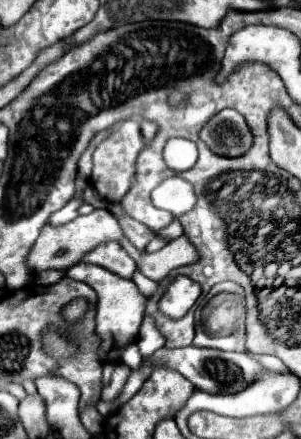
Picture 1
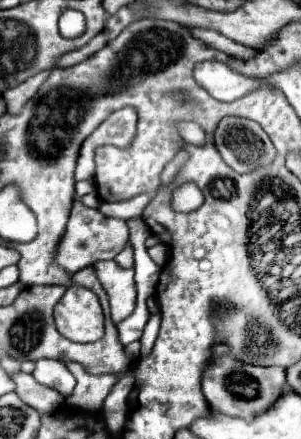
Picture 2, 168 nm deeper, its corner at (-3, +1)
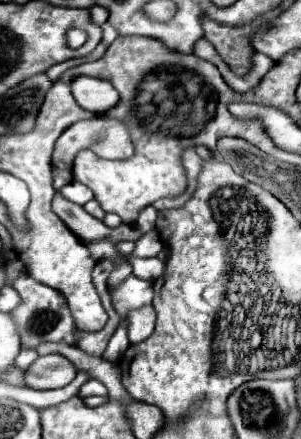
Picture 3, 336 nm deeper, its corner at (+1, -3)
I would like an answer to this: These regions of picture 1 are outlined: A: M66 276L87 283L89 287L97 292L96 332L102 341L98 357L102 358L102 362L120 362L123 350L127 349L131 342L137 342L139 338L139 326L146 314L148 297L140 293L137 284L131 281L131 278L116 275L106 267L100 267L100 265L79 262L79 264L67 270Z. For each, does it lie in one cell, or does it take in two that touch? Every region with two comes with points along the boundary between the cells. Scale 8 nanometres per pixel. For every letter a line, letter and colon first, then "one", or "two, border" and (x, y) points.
A: one

